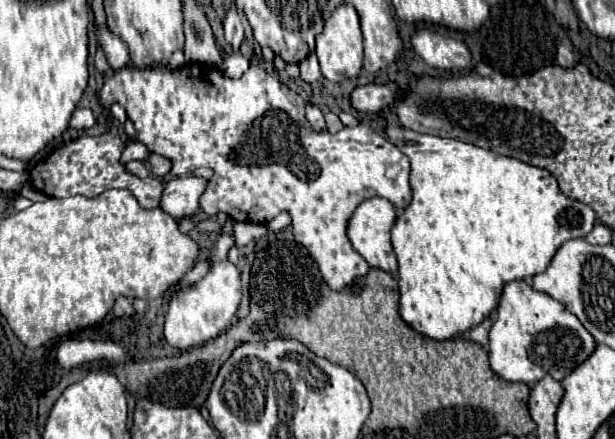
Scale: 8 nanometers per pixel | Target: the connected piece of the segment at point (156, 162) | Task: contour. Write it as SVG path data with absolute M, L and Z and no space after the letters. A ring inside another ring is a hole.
M150 154L148 162L151 166L152 174L157 178L162 178L171 170L171 162L169 159L157 154Z

